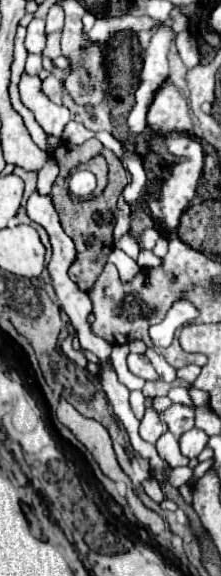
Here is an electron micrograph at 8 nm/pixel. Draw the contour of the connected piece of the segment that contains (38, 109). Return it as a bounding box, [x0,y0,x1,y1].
[20,74,70,138]

